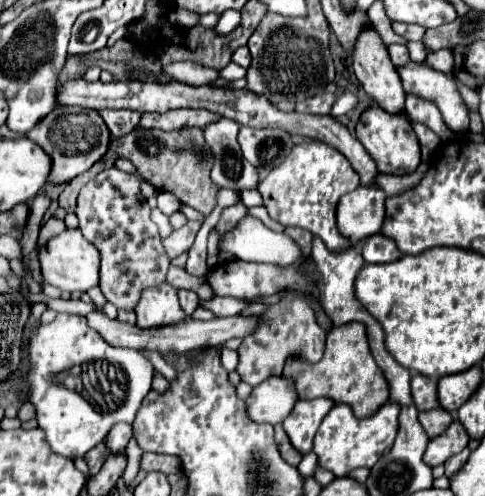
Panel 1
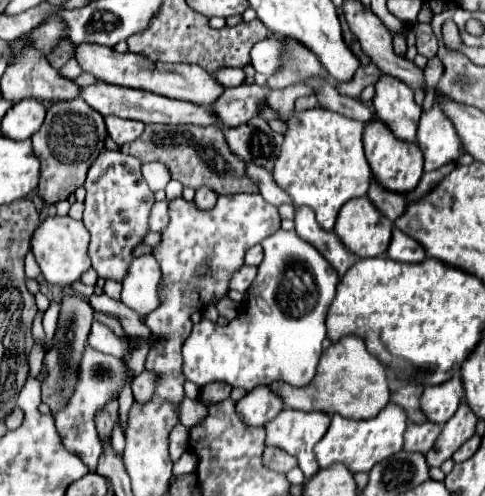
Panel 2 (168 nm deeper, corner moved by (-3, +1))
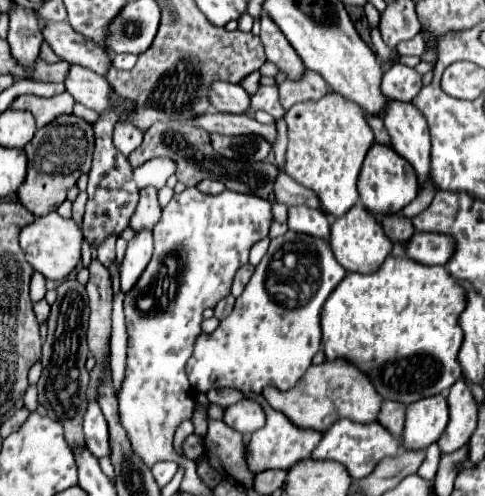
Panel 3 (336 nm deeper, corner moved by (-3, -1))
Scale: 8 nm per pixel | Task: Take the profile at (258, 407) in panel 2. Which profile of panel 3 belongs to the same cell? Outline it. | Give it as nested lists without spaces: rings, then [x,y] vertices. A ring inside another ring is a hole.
[[[242,399],[242,401],[224,409],[224,419],[222,421],[234,431],[240,431],[242,435],[250,435],[256,429],[264,427],[266,415],[256,401]]]

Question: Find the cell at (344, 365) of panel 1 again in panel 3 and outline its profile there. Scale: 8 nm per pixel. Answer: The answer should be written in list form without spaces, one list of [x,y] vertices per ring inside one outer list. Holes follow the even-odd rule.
[[[344,359],[312,365],[292,389],[278,391],[272,387],[264,387],[262,395],[272,409],[284,413],[292,423],[296,423],[296,427],[314,429],[318,433],[324,433],[332,427],[332,423],[344,417],[362,425],[372,423],[376,421],[376,413],[382,405],[382,397],[370,385],[368,377]]]

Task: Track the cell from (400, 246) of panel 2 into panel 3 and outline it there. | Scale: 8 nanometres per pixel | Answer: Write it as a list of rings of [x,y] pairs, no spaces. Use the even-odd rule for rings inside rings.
[[[414,233],[406,247],[406,255],[424,265],[446,265],[456,249],[452,235],[444,233]]]

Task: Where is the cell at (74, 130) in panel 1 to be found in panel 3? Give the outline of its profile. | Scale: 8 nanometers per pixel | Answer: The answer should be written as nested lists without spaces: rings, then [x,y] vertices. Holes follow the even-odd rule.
[[[62,115],[52,123],[36,131],[32,141],[24,147],[28,153],[28,173],[24,185],[16,191],[18,201],[34,215],[42,217],[50,211],[56,211],[58,205],[66,199],[66,191],[76,185],[82,173],[88,173],[92,151],[94,151],[94,133],[92,125],[76,115]]]

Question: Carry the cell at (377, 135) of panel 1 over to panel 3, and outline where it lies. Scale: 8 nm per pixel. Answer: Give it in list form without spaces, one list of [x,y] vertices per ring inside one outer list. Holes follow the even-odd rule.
[[[376,143],[376,145],[372,145],[372,149],[368,151],[368,155],[364,159],[358,189],[360,189],[360,201],[362,201],[364,209],[376,217],[384,217],[384,215],[402,211],[410,201],[416,199],[418,179],[416,179],[412,165],[404,157],[400,157],[392,147]]]

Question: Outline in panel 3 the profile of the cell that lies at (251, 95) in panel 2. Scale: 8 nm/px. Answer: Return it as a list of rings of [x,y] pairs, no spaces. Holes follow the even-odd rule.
[[[260,87],[260,91],[256,95],[252,95],[252,107],[248,111],[248,115],[254,115],[254,111],[264,109],[266,113],[270,113],[274,117],[274,121],[282,119],[286,115],[284,107],[280,105],[278,99],[278,87]]]

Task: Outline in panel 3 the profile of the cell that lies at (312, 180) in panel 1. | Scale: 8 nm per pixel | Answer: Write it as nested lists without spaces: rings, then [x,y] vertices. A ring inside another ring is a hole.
[[[330,91],[318,101],[292,105],[284,119],[288,123],[286,173],[300,185],[316,191],[326,215],[340,217],[348,213],[360,199],[356,181],[362,161],[374,143],[374,133],[360,105]]]

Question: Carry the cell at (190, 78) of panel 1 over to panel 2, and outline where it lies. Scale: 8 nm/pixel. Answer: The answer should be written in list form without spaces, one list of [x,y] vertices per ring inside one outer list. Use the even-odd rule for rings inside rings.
[[[220,69],[214,79],[218,79],[218,83],[224,83],[224,87],[238,87],[244,83],[244,71],[242,69]]]

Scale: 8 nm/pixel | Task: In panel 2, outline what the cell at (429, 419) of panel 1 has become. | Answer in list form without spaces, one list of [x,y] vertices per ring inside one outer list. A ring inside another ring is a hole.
[[[426,421],[426,423],[408,423],[406,435],[404,435],[404,451],[420,451],[428,453],[440,435],[442,427],[438,423]]]

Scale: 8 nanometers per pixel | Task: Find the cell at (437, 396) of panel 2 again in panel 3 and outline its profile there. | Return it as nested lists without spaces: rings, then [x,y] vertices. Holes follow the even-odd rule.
[[[444,395],[426,397],[406,407],[402,447],[422,451],[436,443],[448,425],[448,403]]]

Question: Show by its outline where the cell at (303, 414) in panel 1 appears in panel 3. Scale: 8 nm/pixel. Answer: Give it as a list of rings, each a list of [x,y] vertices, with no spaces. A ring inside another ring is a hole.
[[[246,393],[244,397],[252,399],[252,401],[258,401],[266,413],[266,425],[258,431],[254,431],[250,435],[250,441],[246,445],[246,451],[248,451],[248,457],[246,457],[246,463],[248,467],[252,469],[252,473],[260,473],[260,471],[268,471],[268,469],[288,469],[292,467],[294,463],[302,461],[302,459],[310,459],[314,447],[318,445],[320,441],[320,433],[318,431],[312,431],[312,429],[298,429],[294,423],[290,423],[288,417],[284,417],[284,413],[272,409],[264,399],[262,395],[258,393]]]

